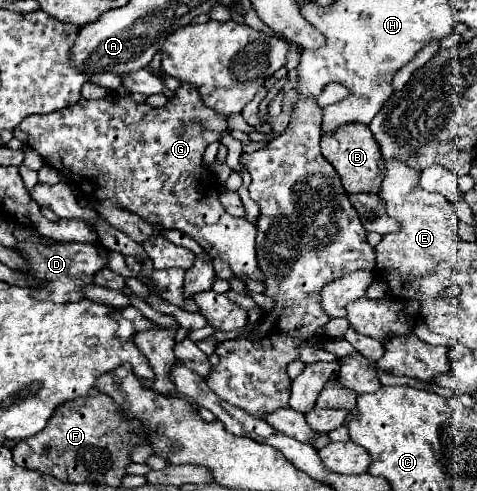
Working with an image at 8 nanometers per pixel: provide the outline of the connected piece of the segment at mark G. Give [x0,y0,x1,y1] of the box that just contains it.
[19,84,263,280]

